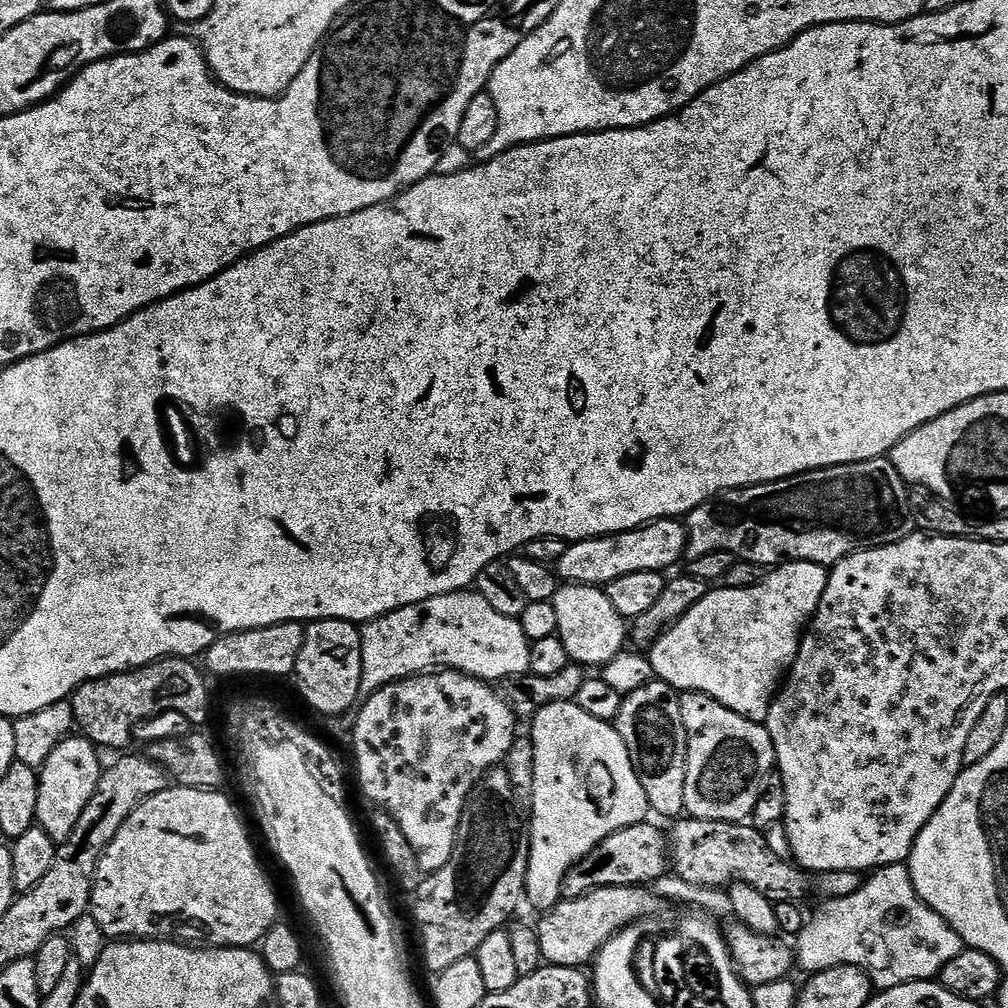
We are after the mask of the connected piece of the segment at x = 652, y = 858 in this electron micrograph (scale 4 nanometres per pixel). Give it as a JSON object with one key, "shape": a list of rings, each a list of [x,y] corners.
{"shape":[[[641,822],[620,829],[605,838],[596,849],[582,857],[568,871],[562,882],[561,897],[566,900],[582,898],[596,888],[635,888],[652,886],[670,872],[670,840],[660,828]]]}

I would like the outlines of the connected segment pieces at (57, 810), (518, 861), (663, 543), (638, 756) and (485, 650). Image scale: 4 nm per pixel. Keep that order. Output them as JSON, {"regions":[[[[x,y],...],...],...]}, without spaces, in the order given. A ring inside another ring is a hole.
{"regions":[[[[72,734],[61,741],[53,753],[46,758],[38,775],[38,810],[36,811],[36,823],[58,846],[74,834],[74,826],[78,826],[78,818],[86,810],[86,802],[94,798],[94,790],[98,790],[98,782],[102,771],[100,764],[101,753],[91,740],[87,740],[83,734]]],[[[497,766],[489,770],[472,787],[454,842],[454,854],[442,870],[427,873],[414,893],[416,899],[416,924],[420,927],[420,944],[424,947],[424,964],[438,974],[454,962],[475,957],[478,946],[486,934],[501,931],[513,919],[525,899],[527,882],[529,825],[521,805],[516,802],[514,786],[510,786],[507,767]]],[[[679,519],[654,520],[641,528],[619,532],[613,536],[595,536],[589,540],[577,540],[568,544],[558,565],[561,581],[569,584],[607,586],[622,574],[639,572],[663,573],[685,559],[688,550],[688,529]]],[[[654,678],[646,686],[627,693],[614,727],[630,754],[630,762],[638,774],[638,782],[642,782],[642,790],[646,790],[649,809],[660,816],[680,818],[685,815],[688,739],[686,726],[682,726],[680,692],[669,684]]],[[[475,590],[447,592],[410,606],[402,606],[385,616],[369,620],[360,628],[362,638],[362,686],[361,693],[377,692],[382,686],[405,680],[407,676],[419,676],[433,670],[465,672],[479,680],[503,682],[509,676],[523,676],[530,666],[530,642],[515,616],[503,616]]]]}

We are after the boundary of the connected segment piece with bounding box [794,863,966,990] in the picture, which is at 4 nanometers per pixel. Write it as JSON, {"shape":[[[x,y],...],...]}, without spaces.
{"shape":[[[907,863],[891,864],[885,868],[873,871],[871,875],[865,879],[863,886],[860,887],[857,892],[841,900],[828,900],[825,905],[825,908],[822,909],[813,920],[811,917],[811,919],[805,923],[804,928],[794,940],[794,942],[796,942],[796,944],[794,943],[795,963],[799,965],[799,967],[801,964],[806,970],[805,973],[808,974],[815,974],[822,970],[830,970],[834,966],[858,966],[872,979],[873,985],[875,985],[877,989],[883,990],[885,988],[909,984],[915,980],[935,981],[937,977],[939,977],[940,971],[946,966],[946,962],[958,958],[958,954],[963,952],[966,947],[964,939],[962,939],[960,935],[958,935],[958,933],[956,933],[956,931],[954,931],[953,928],[914,890],[914,882],[912,881],[912,875],[908,873]]]}

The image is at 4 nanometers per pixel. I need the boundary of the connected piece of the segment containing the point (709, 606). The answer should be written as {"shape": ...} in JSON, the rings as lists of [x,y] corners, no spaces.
{"shape":[[[793,560],[773,567],[771,571],[765,575],[763,582],[750,586],[749,588],[726,588],[720,586],[717,587],[717,592],[716,589],[709,590],[683,617],[675,621],[667,631],[661,633],[661,635],[657,637],[655,643],[651,645],[651,655],[653,657],[664,656],[666,663],[676,664],[677,681],[675,680],[675,683],[677,685],[684,684],[680,686],[694,686],[695,691],[705,692],[708,696],[713,696],[715,700],[722,702],[722,706],[726,706],[730,710],[742,714],[748,720],[755,720],[757,722],[767,721],[768,711],[772,708],[772,701],[777,695],[782,681],[787,677],[793,662],[796,660],[801,639],[806,629],[812,623],[813,614],[816,613],[818,606],[822,602],[822,594],[826,594],[828,574],[829,569],[823,564],[815,564],[814,562],[806,562],[805,560]]]}

